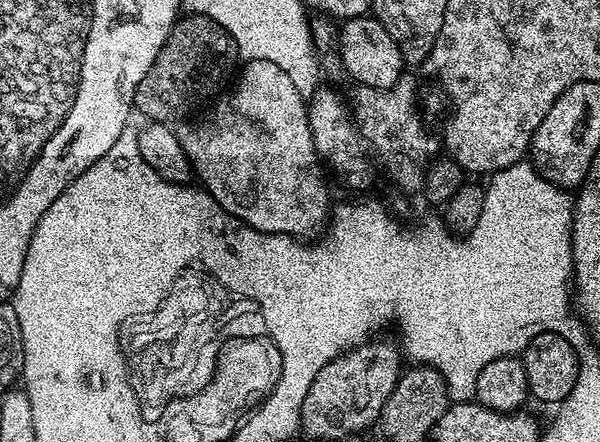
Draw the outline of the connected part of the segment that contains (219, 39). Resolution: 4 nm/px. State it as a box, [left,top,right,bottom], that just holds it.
[135,16,237,123]

